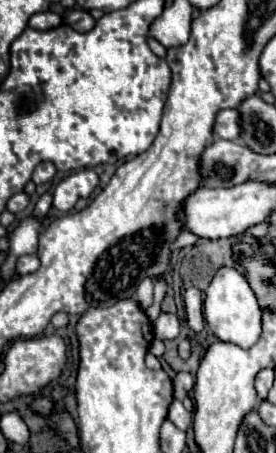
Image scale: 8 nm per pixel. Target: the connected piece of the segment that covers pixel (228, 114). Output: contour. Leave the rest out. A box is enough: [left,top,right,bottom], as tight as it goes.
[214,110,240,140]

